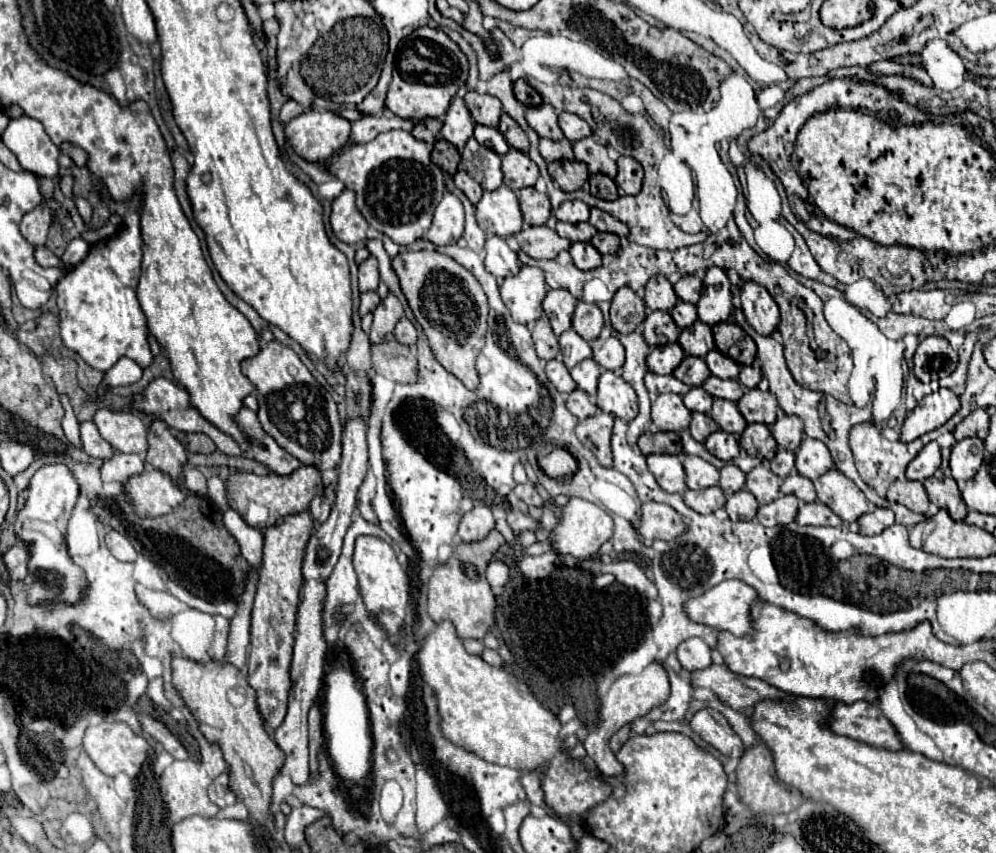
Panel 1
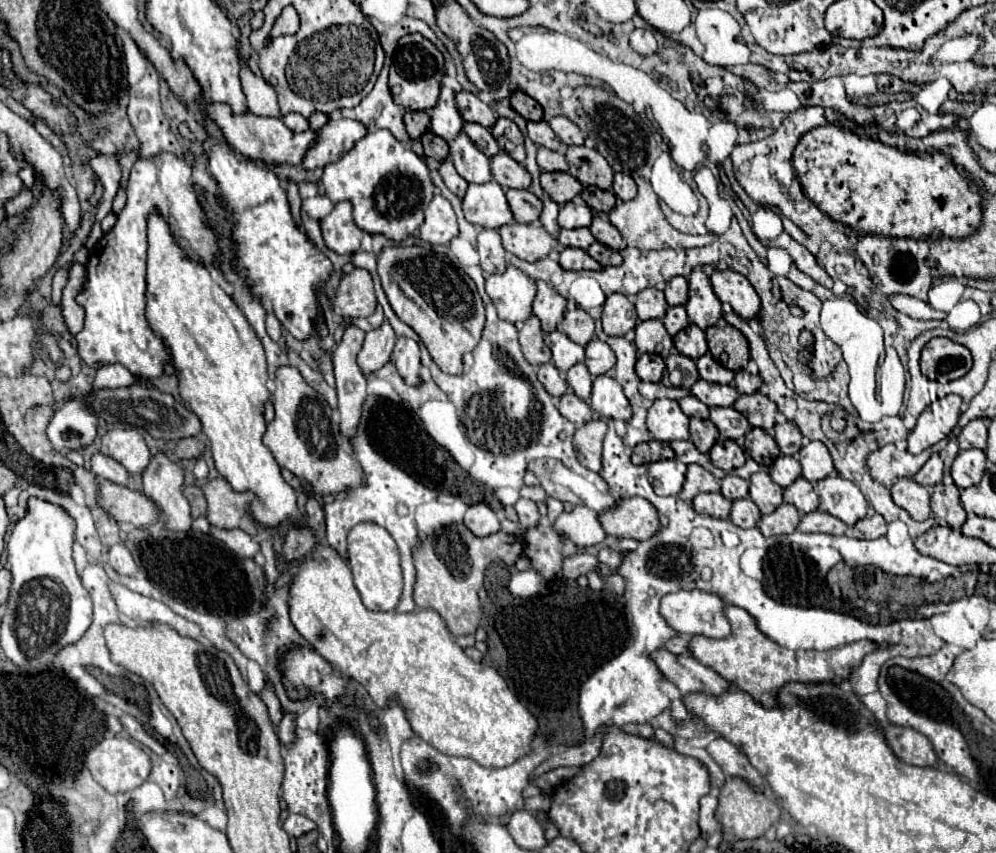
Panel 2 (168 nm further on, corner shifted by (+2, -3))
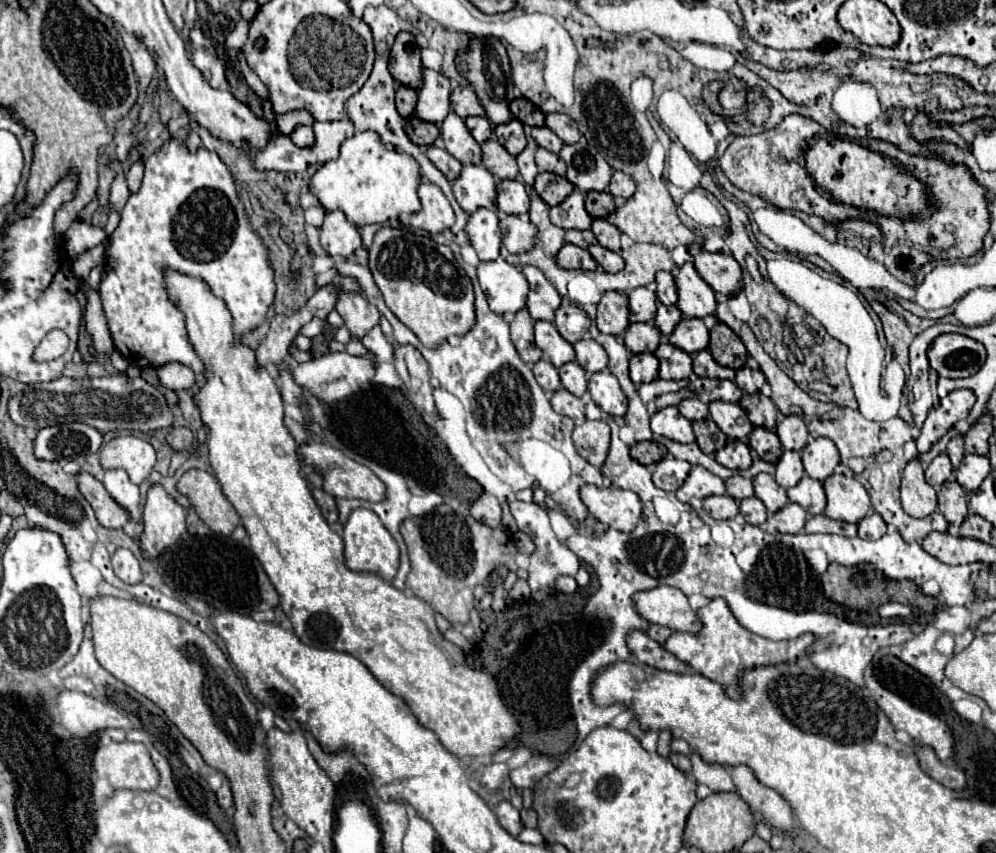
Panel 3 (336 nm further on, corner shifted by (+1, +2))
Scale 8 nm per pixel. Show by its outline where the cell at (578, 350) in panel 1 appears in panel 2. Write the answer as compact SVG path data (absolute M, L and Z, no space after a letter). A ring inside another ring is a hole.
M560 331L546 333L544 341L552 351L552 361L554 361L558 371L566 373L572 365L584 361L584 347L576 345L574 341L570 341L564 333L560 333Z

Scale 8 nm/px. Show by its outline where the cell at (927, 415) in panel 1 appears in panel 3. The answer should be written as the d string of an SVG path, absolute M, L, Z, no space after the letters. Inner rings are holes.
M955 390L947 398L943 398L937 406L933 406L925 418L917 442L919 454L927 452L951 426L955 426L961 418L965 418L975 404L975 394L971 390Z

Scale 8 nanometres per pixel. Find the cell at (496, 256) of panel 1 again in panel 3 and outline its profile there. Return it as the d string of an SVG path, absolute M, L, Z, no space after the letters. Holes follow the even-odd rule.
M479 208L477 212L473 212L469 216L465 232L469 234L469 240L477 250L481 262L493 262L499 258L501 230L499 230L499 218L493 210Z

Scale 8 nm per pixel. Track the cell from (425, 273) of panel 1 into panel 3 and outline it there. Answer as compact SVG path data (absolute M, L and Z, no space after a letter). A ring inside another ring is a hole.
M381 228L375 234L373 246L369 248L369 268L373 272L375 284L379 286L389 310L415 332L415 336L427 348L437 348L437 344L447 342L449 336L463 336L475 324L475 294L473 284L465 270L455 260L449 246L433 242L429 236L415 236L395 228Z

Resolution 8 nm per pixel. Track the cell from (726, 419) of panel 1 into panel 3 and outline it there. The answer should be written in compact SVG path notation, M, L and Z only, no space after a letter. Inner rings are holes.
M711 402L709 404L711 418L715 424L735 440L745 440L747 434L753 430L753 424L749 422L745 410L739 404L733 402Z

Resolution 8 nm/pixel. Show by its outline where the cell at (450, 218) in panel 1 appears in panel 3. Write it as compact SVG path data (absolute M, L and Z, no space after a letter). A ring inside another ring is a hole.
M423 180L419 186L419 198L423 208L411 216L413 228L421 228L429 234L441 234L455 224L455 212L439 186Z

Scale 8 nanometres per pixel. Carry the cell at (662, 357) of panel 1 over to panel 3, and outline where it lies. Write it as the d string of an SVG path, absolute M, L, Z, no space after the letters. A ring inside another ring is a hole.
M633 354L631 364L629 364L629 372L631 372L631 380L637 384L653 382L659 378L657 376L659 360L653 354Z

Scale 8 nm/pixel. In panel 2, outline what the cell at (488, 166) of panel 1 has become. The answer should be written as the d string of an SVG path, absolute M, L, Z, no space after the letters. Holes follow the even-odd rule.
M464 131L450 141L450 159L468 183L488 183L492 179L490 159L470 141Z

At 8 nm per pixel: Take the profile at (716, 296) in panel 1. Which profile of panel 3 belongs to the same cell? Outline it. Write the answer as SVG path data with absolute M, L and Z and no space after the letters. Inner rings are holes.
M685 262L675 276L677 282L677 308L687 318L707 318L715 314L717 300L713 288L697 274L693 262Z

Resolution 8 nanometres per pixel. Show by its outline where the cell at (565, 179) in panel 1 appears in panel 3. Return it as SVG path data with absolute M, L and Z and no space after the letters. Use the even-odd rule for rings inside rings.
M539 172L535 178L535 192L549 204L561 204L561 200L565 200L571 192L573 192L573 184L569 184L567 178L563 176L553 176L551 172Z

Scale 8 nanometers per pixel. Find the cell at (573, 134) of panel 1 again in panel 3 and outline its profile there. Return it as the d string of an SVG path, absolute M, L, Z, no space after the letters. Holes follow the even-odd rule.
M563 112L547 114L545 126L549 126L565 144L575 144L581 138L577 122L573 118L569 118L567 114L563 114Z

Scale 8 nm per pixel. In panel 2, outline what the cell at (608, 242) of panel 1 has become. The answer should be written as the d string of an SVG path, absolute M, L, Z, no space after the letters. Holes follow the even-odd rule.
M592 243L590 249L588 249L588 255L592 259L596 259L602 267L608 267L608 265L622 265L622 257L618 251L614 249L608 249L606 245L600 245L600 243Z

